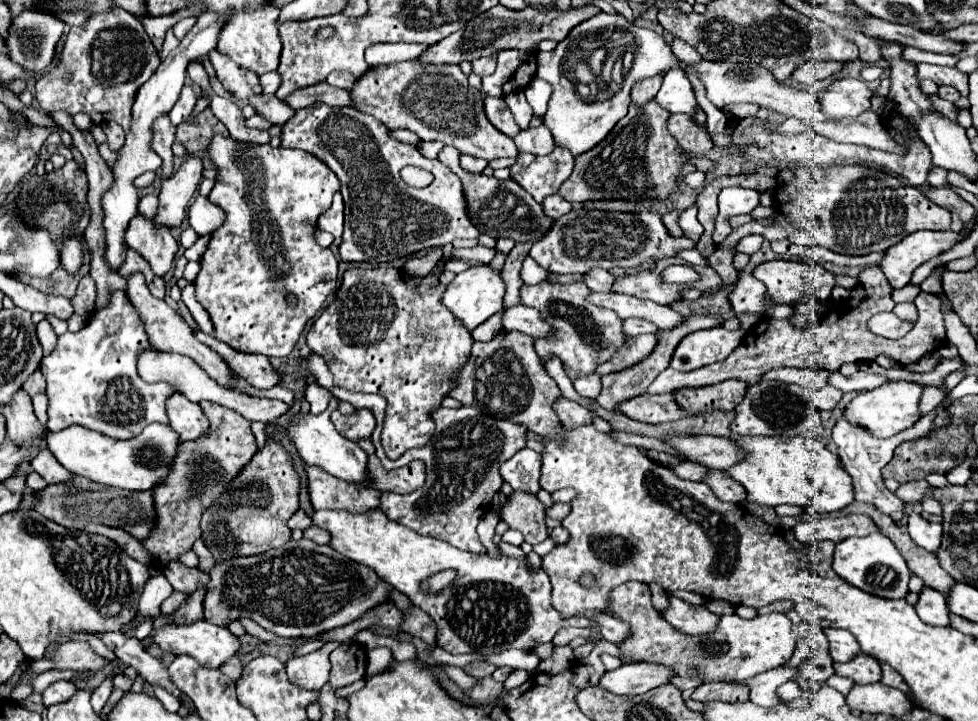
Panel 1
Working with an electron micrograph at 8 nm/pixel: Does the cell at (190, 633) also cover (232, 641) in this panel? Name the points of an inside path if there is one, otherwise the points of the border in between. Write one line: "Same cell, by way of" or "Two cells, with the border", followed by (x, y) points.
Same cell, by way of (224, 646)

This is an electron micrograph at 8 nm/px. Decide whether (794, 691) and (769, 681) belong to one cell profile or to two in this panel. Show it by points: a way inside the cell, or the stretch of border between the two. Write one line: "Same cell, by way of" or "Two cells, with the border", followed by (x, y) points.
Two cells, with the border (782, 702), (777, 695), (778, 686), (790, 680), (796, 681), (803, 693)

